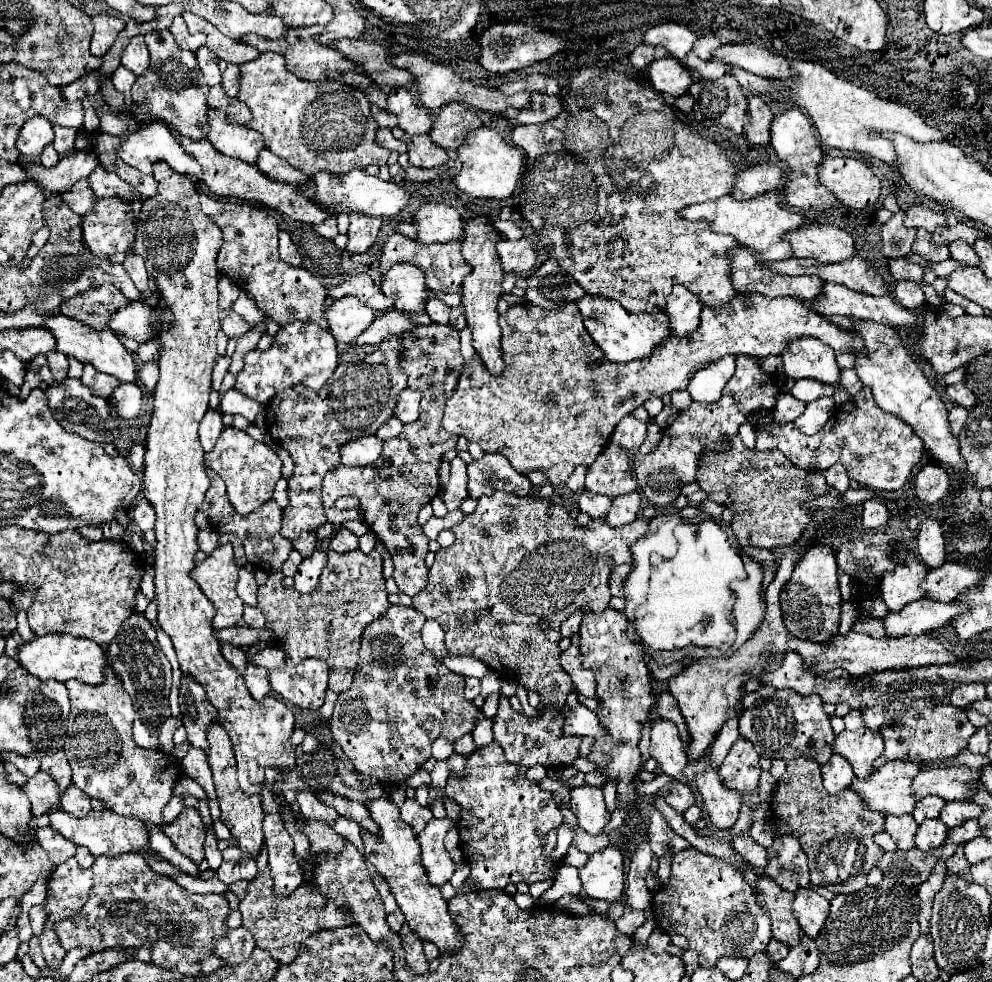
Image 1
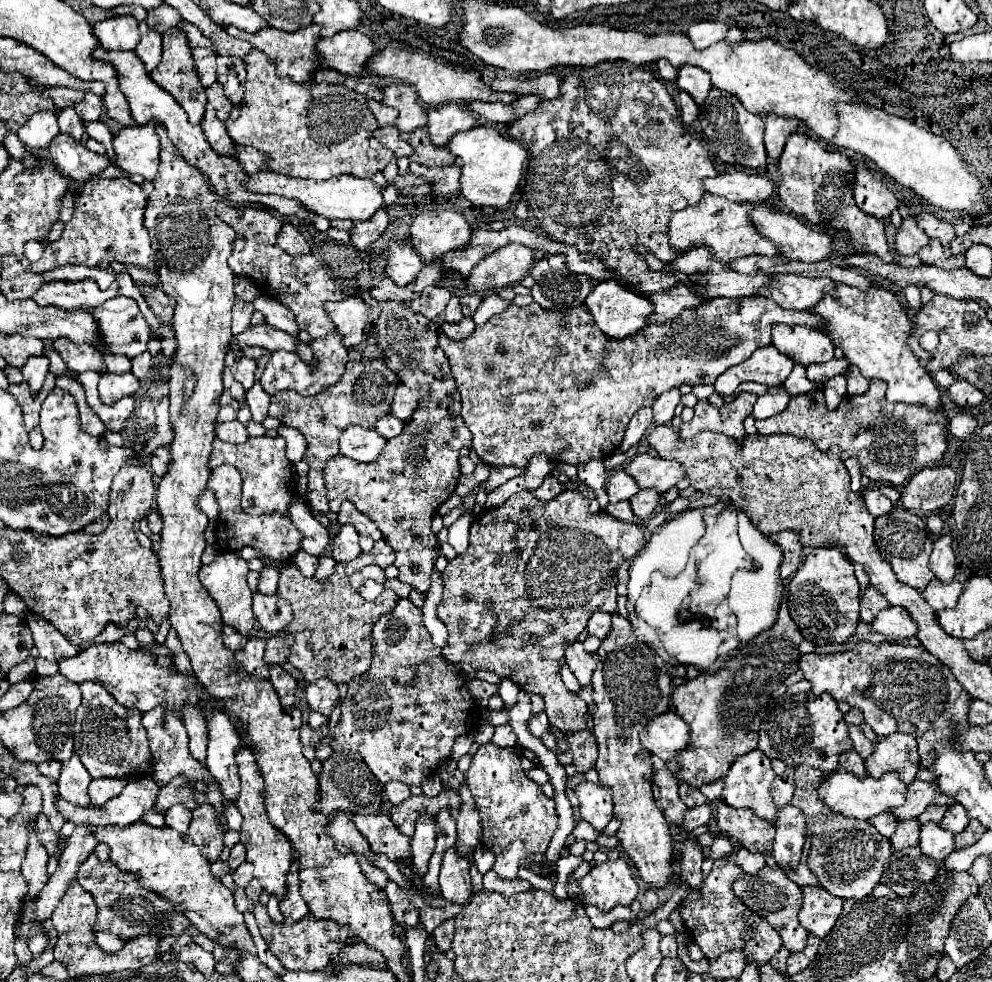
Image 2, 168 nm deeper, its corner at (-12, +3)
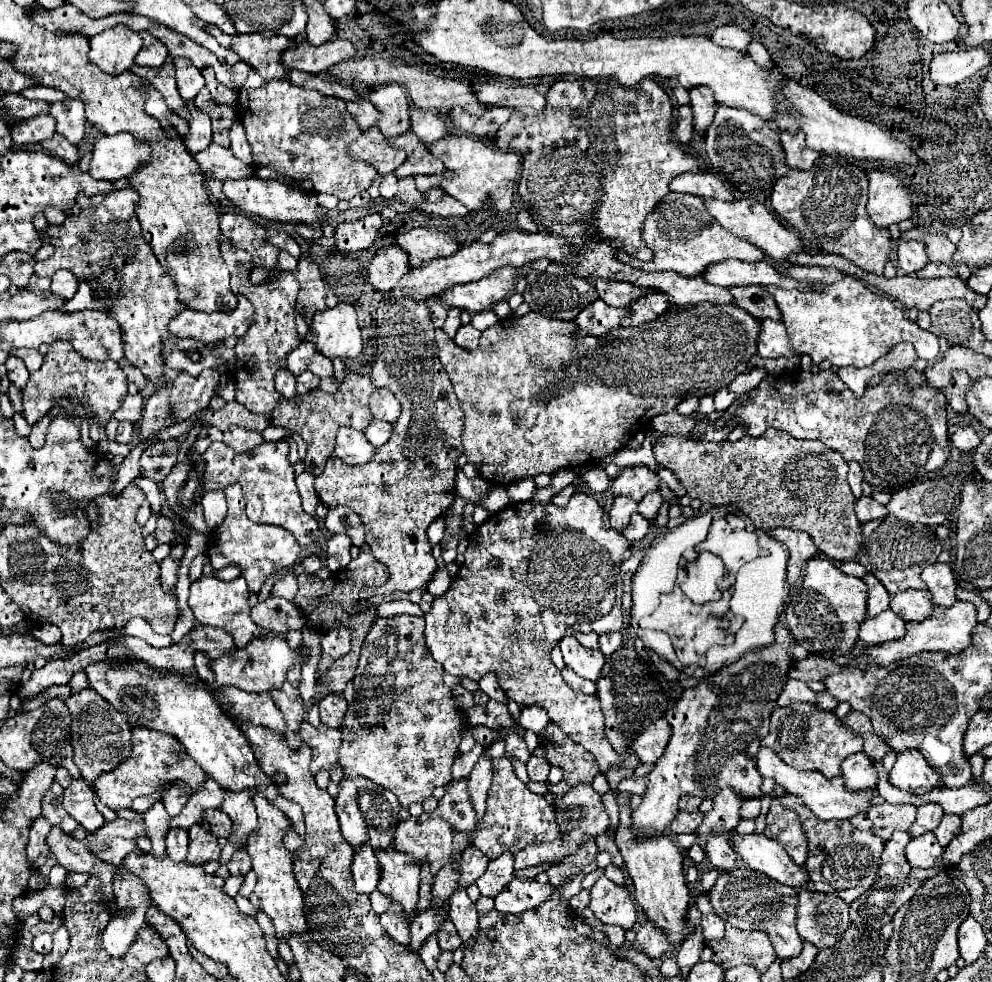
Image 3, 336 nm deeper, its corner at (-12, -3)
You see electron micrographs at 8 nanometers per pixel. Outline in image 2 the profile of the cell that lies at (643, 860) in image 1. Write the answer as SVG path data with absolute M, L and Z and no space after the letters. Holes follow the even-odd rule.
M649 888L647 892L641 894L641 908L643 908L643 910L657 910L657 908L659 908L657 892L653 892L653 888Z

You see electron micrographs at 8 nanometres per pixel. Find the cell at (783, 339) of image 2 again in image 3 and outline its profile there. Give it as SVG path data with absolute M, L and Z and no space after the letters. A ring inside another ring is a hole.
M761 320L757 354L759 354L761 358L793 356L793 348L791 348L791 344L789 344L789 336L787 336L787 332L785 332L785 324L783 324L783 322Z

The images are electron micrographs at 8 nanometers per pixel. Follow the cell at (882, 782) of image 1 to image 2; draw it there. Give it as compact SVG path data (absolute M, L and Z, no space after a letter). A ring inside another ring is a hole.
M835 770L827 776L827 780L821 784L821 800L835 812L843 814L843 816L853 816L853 818L863 818L869 820L877 814L883 812L891 812L897 806L905 804L905 792L907 792L907 784L901 782L899 774L895 770L885 772L881 778L857 778L853 774L849 774L847 770Z

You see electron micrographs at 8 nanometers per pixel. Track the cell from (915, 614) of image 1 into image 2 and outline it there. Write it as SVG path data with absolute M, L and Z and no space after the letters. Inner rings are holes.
M889 606L887 610L881 610L871 626L879 634L895 638L911 638L917 634L917 624L913 624L913 618L909 618L909 612L901 606Z

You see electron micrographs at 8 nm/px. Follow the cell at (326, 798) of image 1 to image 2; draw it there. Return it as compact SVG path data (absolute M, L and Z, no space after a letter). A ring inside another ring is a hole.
M351 814L351 818L361 830L361 834L369 840L373 852L381 852L393 862L411 858L411 838L401 834L387 814Z

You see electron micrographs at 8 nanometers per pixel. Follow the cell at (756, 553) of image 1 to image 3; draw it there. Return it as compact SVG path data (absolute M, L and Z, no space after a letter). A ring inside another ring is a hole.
M777 528L771 532L771 536L779 542L783 542L789 548L789 564L787 564L787 576L789 584L795 584L801 576L803 566L817 556L817 548L811 540L809 534L797 532L797 530L787 530L787 528Z

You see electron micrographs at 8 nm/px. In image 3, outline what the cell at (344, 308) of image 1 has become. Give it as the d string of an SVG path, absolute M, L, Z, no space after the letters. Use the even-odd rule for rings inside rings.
M337 304L335 308L325 308L321 312L315 312L309 332L305 340L313 342L317 346L317 352L321 352L327 358L357 358L363 350L363 338L357 324L357 312L351 304Z

